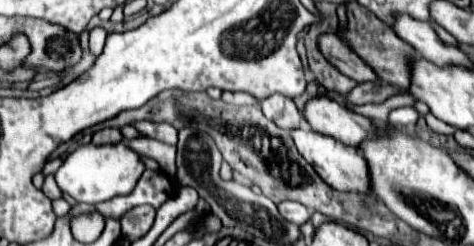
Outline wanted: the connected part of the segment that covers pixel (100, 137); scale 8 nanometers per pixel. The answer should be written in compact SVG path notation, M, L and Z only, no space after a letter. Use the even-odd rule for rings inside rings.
M101 128L93 134L93 144L117 144L123 140L123 134L119 128Z

